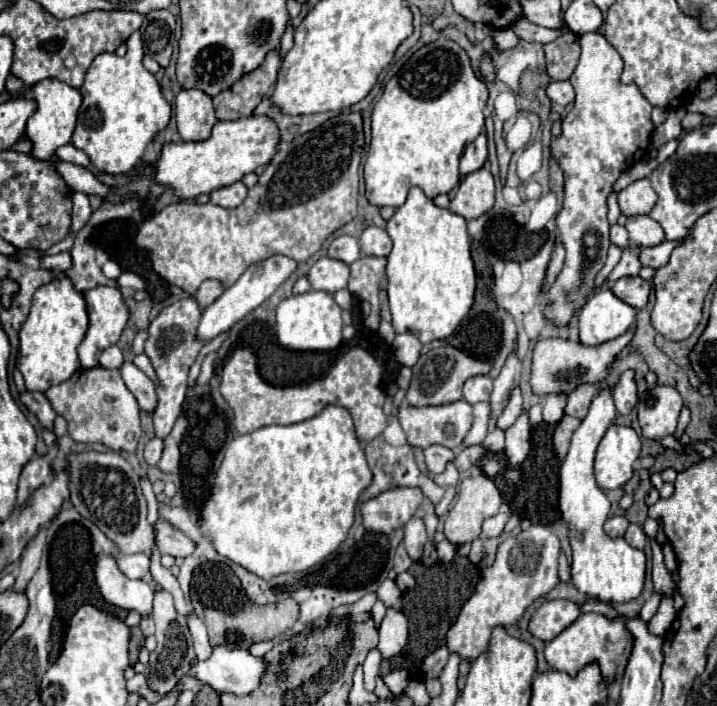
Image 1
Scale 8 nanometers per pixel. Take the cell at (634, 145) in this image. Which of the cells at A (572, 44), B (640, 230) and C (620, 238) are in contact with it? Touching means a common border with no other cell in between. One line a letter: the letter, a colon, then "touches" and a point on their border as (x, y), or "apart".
A: touches (578, 59)
B: apart
C: touches (608, 235)

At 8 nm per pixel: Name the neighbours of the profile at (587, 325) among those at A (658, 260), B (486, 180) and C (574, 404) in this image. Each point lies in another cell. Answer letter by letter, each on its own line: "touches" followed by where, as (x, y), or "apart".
A: apart
B: apart
C: apart

